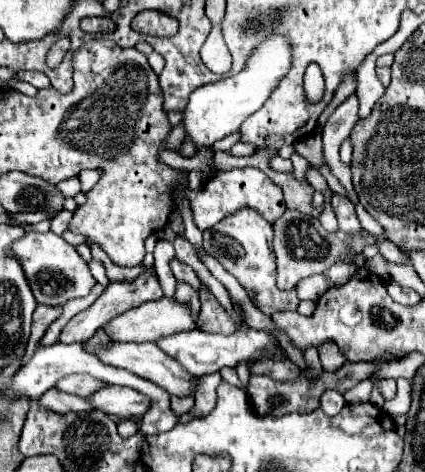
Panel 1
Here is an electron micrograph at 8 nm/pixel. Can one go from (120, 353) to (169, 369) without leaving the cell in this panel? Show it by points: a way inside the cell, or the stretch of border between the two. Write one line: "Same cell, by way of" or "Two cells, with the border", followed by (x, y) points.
Same cell, by way of (145, 357)

